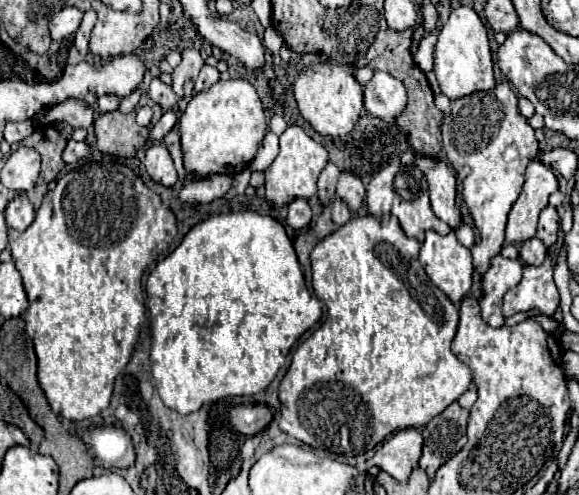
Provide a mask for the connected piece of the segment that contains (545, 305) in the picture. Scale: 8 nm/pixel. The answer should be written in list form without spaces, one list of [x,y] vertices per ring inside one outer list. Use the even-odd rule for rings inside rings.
[[[546,256],[540,266],[524,266],[524,274],[518,286],[506,292],[502,312],[504,316],[512,316],[516,312],[538,310],[546,316],[552,316],[560,304],[560,294],[552,278],[552,258]]]

